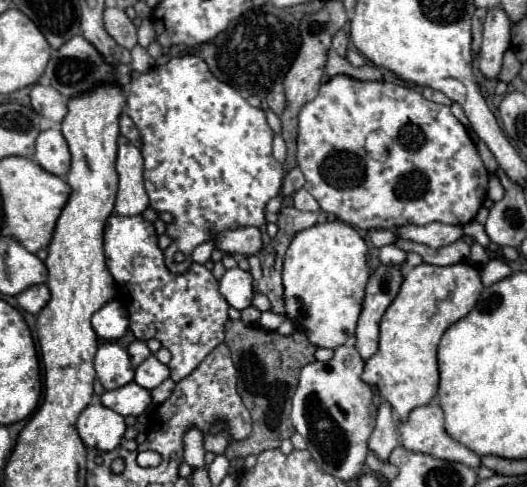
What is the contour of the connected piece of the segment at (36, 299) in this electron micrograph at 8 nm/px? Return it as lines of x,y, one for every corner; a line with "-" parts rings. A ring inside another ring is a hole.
38,283
38,285
32,285
32,287
28,287
26,291
22,291
22,293
18,295
18,305
20,305
24,311
36,315
36,313
46,305
48,299
50,299
48,287
46,287
44,283

